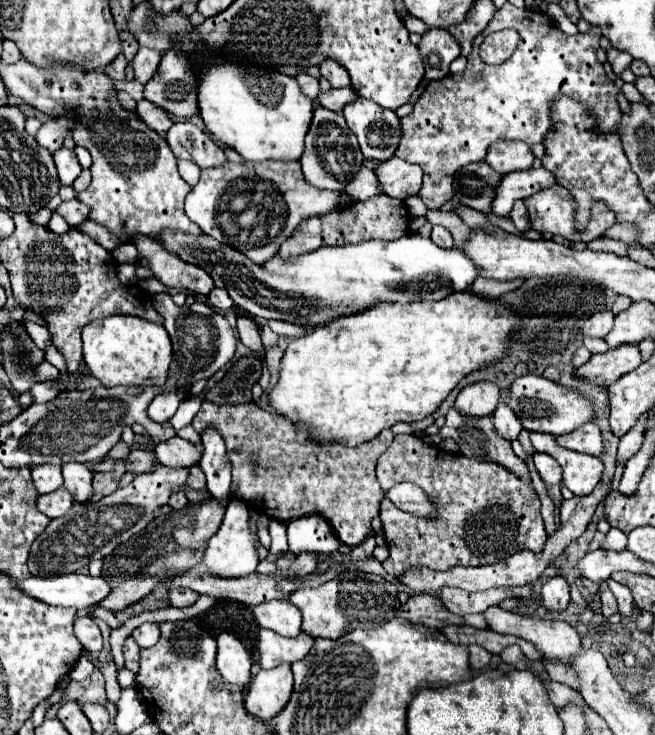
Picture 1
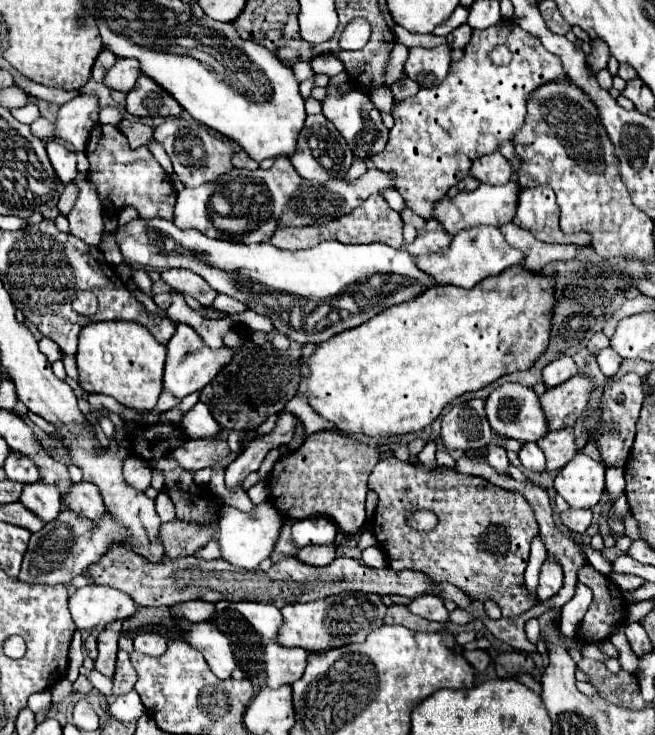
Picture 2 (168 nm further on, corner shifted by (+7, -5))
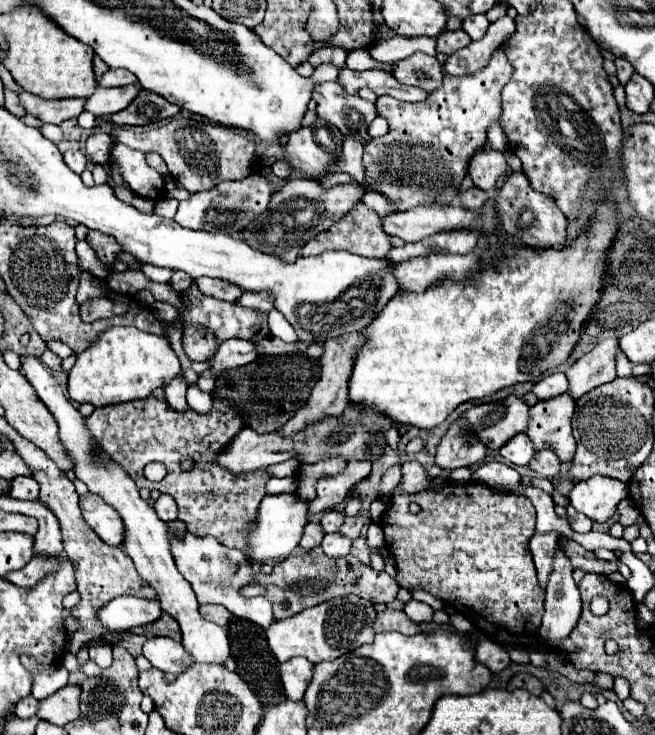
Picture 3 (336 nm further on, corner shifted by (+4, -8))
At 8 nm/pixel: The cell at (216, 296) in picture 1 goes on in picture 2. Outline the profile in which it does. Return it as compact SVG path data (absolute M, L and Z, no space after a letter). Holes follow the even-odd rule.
M218 295L218 297L214 299L214 305L212 305L212 307L218 309L218 311L224 311L224 313L228 313L228 315L242 313L242 311L248 309L248 305L244 305L244 303L238 301L238 299L232 299L232 297L228 297L228 295Z

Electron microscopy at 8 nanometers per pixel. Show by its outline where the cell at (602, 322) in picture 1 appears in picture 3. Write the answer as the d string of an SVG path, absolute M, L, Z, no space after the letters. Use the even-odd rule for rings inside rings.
M609 338L599 342L591 352L587 352L583 358L579 358L573 366L567 368L569 392L573 398L579 398L589 390L617 378L615 352L617 352L617 340Z

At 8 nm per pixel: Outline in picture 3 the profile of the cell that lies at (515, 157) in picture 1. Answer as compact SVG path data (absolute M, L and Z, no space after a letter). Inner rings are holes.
M497 150L479 152L469 162L469 176L473 178L473 184L485 192L491 192L499 184L499 178L505 176L505 172L505 156Z

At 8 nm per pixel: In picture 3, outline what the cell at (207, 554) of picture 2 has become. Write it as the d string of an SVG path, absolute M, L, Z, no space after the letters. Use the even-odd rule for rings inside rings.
M169 532L171 538L171 552L175 558L175 564L179 568L179 572L183 574L185 580L189 580L189 584L193 586L199 604L211 602L211 604L221 604L225 606L231 614L235 614L237 618L245 618L251 620L255 624L259 624L261 628L269 628L273 624L273 609L269 600L255 596L255 598L243 598L239 594L239 590L249 584L251 580L251 564L247 562L245 554L241 550L231 550L223 544L219 544L215 538L199 538L193 534L185 534L183 538L175 538L173 532Z

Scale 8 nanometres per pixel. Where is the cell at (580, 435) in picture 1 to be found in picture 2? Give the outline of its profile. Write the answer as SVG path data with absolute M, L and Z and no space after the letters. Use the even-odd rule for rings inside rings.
M562 429L562 431L546 433L538 441L538 447L546 455L546 471L562 469L576 455L576 443L574 443L572 429Z

